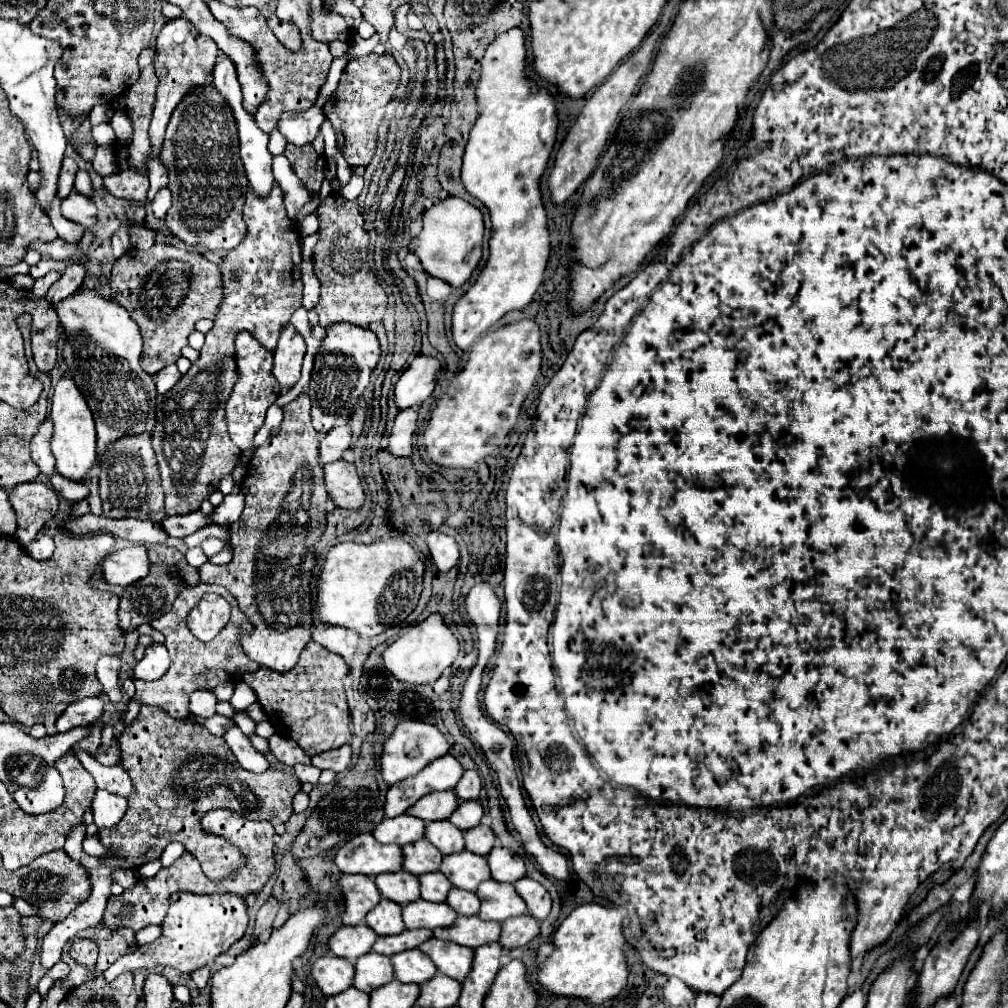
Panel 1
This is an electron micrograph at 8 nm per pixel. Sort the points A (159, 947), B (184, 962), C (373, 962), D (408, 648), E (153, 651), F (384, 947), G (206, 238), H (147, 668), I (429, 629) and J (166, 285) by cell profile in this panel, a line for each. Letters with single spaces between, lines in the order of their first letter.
A B
C
D I
E H
F
G
J

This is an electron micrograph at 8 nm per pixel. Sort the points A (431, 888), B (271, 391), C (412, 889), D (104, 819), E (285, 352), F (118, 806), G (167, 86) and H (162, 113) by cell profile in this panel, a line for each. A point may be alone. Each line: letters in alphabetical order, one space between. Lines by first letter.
A
B
C
D F
E
G H

